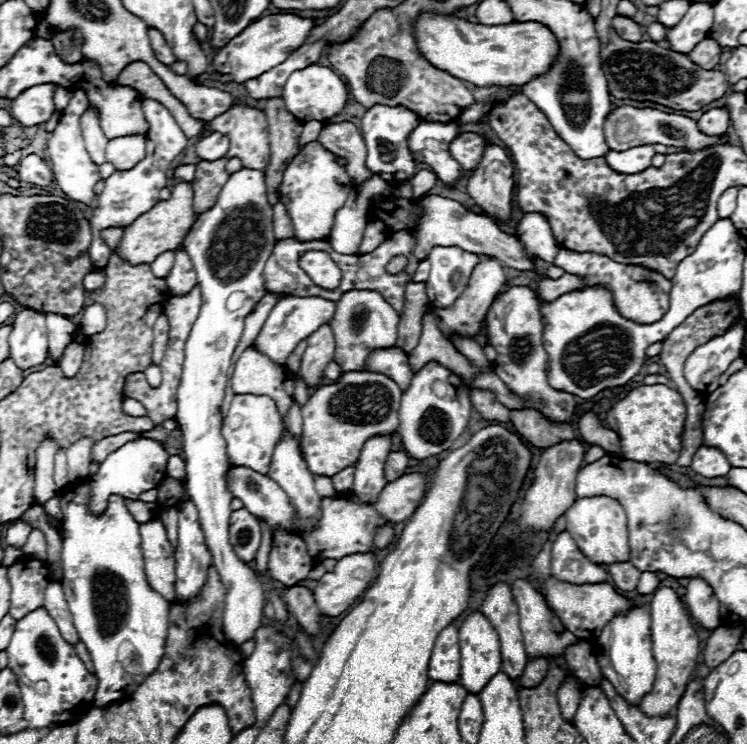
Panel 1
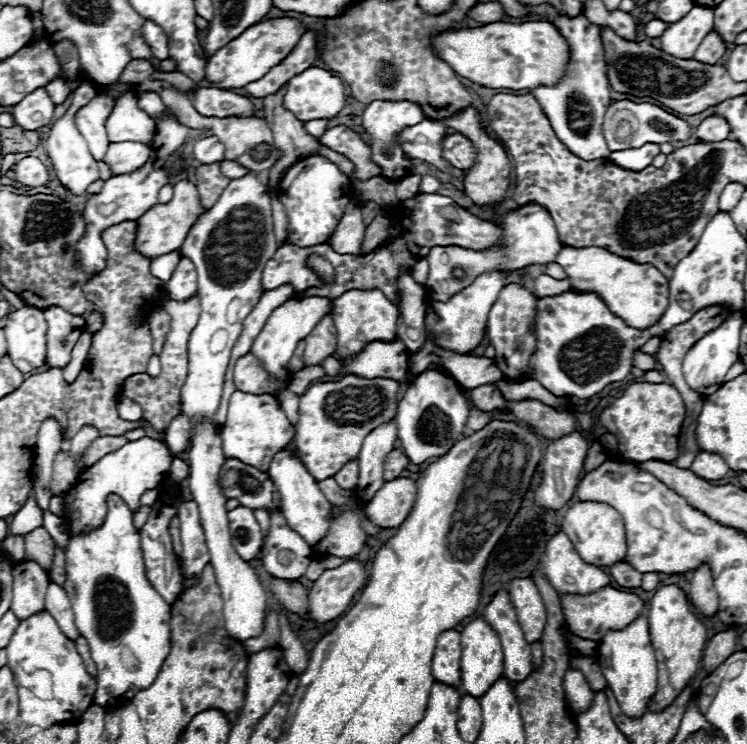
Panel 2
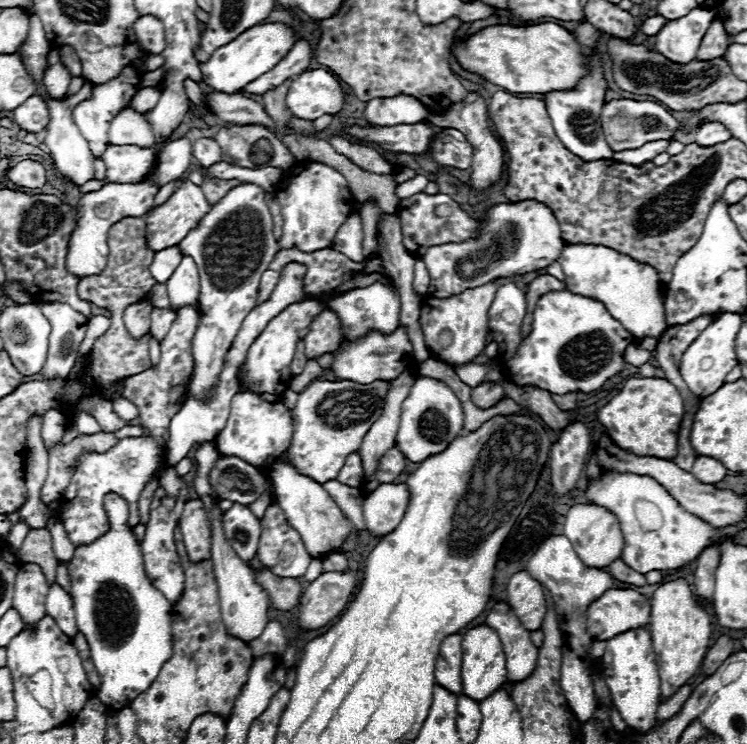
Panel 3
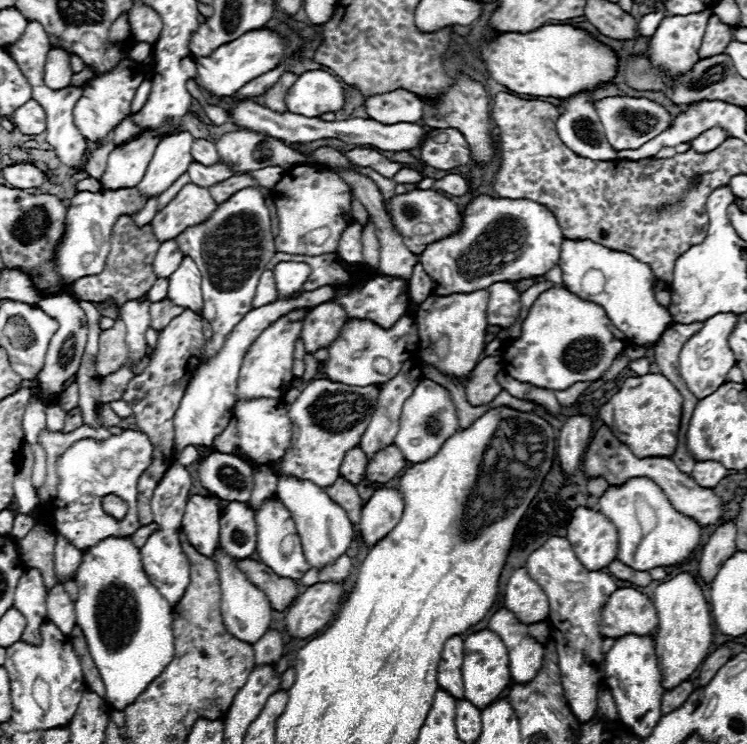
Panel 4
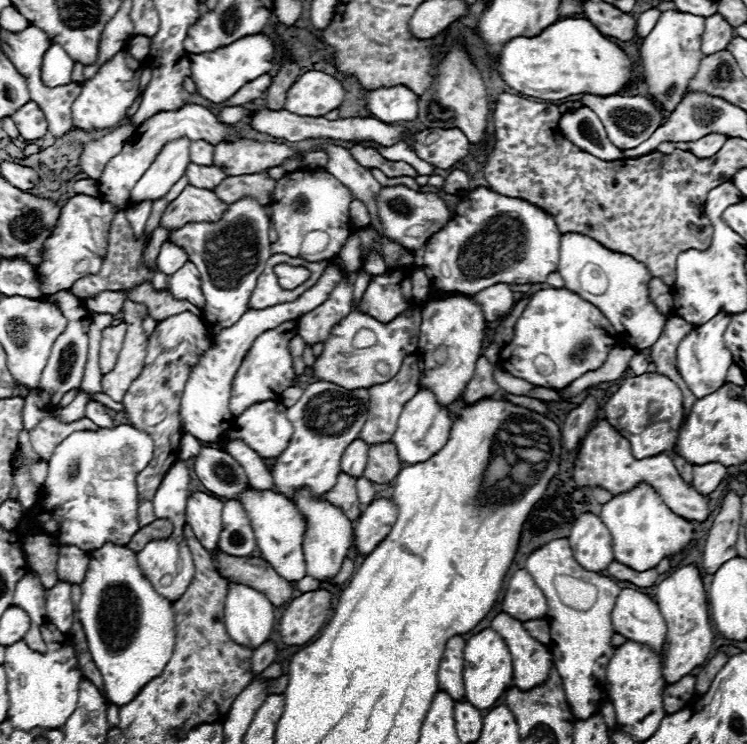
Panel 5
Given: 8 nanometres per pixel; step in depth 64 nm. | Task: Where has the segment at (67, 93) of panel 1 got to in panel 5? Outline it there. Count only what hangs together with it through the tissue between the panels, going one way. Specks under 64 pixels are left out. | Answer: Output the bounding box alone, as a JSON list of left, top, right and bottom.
[42,44,74,88]

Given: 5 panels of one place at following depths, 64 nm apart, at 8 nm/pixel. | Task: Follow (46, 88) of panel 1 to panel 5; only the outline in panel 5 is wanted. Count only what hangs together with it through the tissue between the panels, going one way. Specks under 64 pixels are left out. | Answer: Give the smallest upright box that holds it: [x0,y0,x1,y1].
[10,100,48,140]

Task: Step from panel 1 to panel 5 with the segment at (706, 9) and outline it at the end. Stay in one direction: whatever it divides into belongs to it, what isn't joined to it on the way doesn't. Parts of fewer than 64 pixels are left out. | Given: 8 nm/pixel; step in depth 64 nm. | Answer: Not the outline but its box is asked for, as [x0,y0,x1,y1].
[640,10,704,112]

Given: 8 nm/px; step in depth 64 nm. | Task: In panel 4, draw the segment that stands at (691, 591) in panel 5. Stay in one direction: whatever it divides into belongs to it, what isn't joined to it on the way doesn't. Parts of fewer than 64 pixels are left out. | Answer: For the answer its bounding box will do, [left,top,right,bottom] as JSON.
[652,572,714,690]

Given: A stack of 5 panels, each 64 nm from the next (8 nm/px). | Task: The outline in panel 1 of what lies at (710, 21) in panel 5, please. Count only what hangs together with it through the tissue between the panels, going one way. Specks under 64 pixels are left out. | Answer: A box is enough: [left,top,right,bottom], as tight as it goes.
[690,38,722,68]

